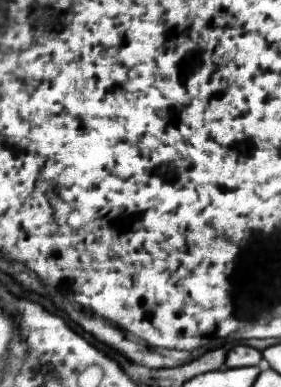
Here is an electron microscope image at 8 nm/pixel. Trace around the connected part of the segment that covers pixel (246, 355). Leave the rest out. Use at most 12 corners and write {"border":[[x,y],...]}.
{"border":[[237,345],[227,353],[227,367],[251,367],[261,351]]}

